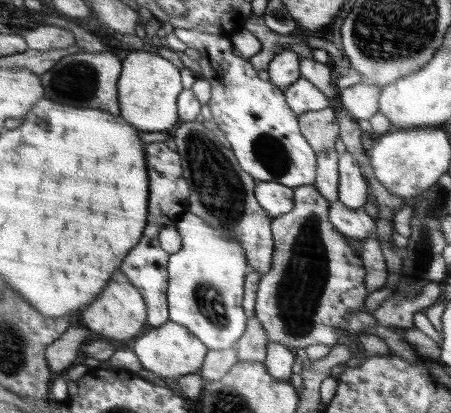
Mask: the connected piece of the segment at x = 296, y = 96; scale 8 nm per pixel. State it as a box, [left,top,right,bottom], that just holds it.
[284,77,332,116]

